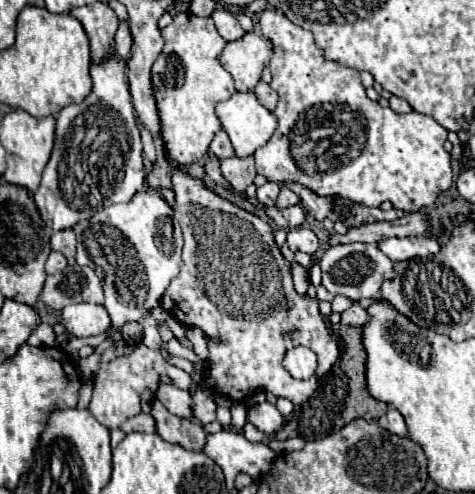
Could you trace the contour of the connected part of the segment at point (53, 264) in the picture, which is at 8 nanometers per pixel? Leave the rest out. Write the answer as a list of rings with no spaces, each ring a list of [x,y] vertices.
[[[53,251],[51,255],[49,255],[49,259],[47,259],[47,273],[49,275],[53,275],[53,273],[61,273],[63,269],[67,267],[67,259],[61,255],[61,253],[57,253],[57,251]]]

